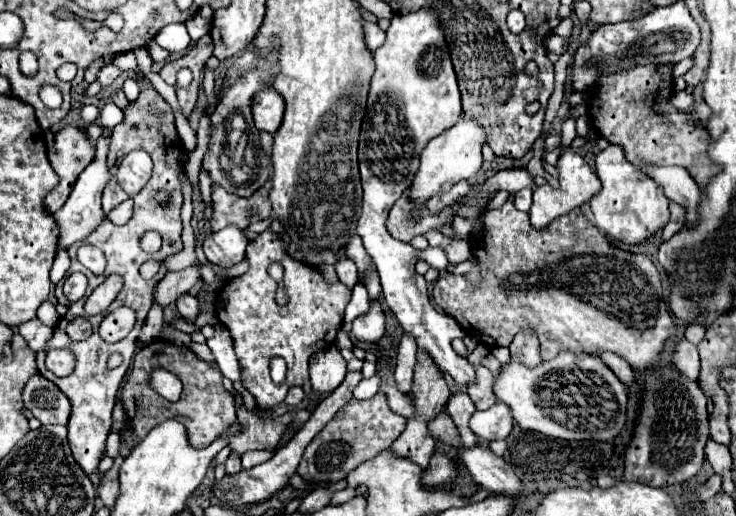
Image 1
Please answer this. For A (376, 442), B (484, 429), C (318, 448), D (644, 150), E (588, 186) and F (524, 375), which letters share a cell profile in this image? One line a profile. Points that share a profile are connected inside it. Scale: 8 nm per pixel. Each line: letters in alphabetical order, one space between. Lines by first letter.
A C
B
D
E
F

